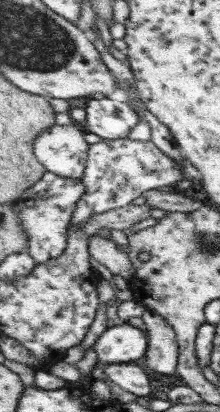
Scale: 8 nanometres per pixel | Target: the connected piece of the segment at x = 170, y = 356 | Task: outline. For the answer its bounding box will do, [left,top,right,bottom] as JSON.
[141,311,179,374]

